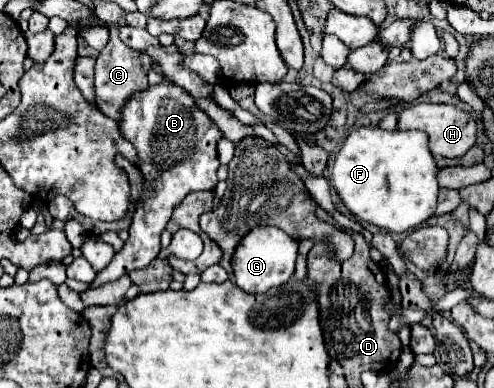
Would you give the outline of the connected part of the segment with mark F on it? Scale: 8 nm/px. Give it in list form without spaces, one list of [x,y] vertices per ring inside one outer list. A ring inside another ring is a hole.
[[[357,128],[353,130],[345,142],[343,148],[335,156],[333,174],[331,174],[333,188],[337,190],[339,200],[345,204],[349,214],[365,224],[377,226],[385,232],[407,232],[417,228],[421,222],[433,216],[435,204],[437,204],[437,164],[435,158],[429,152],[427,146],[427,134],[425,132],[401,132],[401,130],[381,130],[381,128]]]

